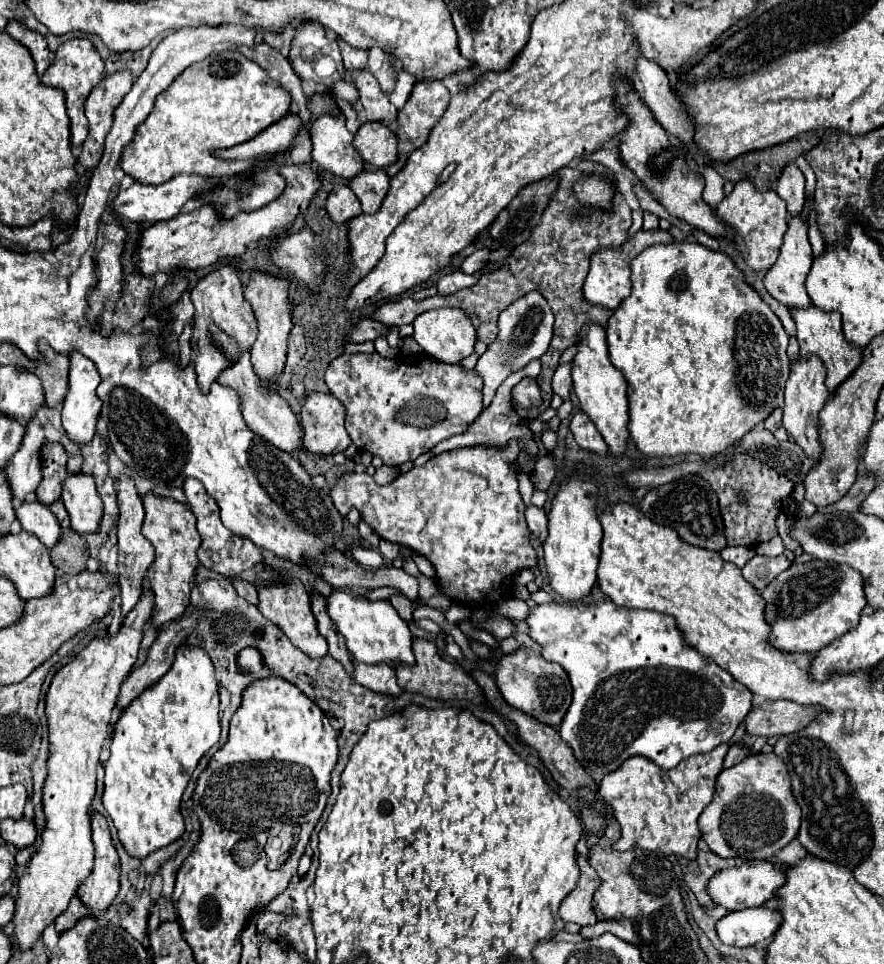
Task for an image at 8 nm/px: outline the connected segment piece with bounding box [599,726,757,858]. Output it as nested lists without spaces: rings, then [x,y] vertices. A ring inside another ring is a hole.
[[[739,726],[727,744],[719,744],[707,754],[689,756],[671,770],[659,768],[653,760],[645,760],[645,756],[627,758],[615,772],[609,772],[599,786],[599,796],[613,808],[613,816],[621,824],[621,838],[613,846],[617,850],[641,846],[643,850],[695,858],[697,842],[701,838],[697,820],[711,802],[711,796],[715,792],[715,780],[721,772],[723,758],[729,746],[735,743],[752,746],[756,738],[747,734],[743,726]],[[675,772],[681,778],[675,778]]]

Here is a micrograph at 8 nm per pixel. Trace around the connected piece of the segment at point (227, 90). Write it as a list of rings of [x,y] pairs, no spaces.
[[[221,52],[213,54],[197,64],[185,68],[173,84],[161,92],[155,100],[153,112],[135,128],[133,140],[123,148],[121,168],[133,180],[141,184],[163,184],[179,174],[197,174],[207,178],[231,178],[235,174],[243,174],[249,168],[249,162],[223,162],[211,154],[217,148],[231,148],[241,142],[255,138],[267,126],[275,124],[289,112],[289,92],[281,88],[275,80],[271,80],[257,64],[247,60],[239,52]]]

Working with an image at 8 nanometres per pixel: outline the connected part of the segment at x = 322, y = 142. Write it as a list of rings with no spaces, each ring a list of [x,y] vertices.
[[[321,116],[311,126],[313,162],[321,170],[327,170],[339,178],[353,180],[365,170],[365,162],[353,150],[353,134],[345,128],[345,116],[339,118]]]

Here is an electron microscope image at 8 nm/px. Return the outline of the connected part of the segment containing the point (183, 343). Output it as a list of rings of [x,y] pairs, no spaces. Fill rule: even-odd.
[[[187,324],[183,334],[179,336],[179,360],[183,364],[191,362],[191,324]]]

